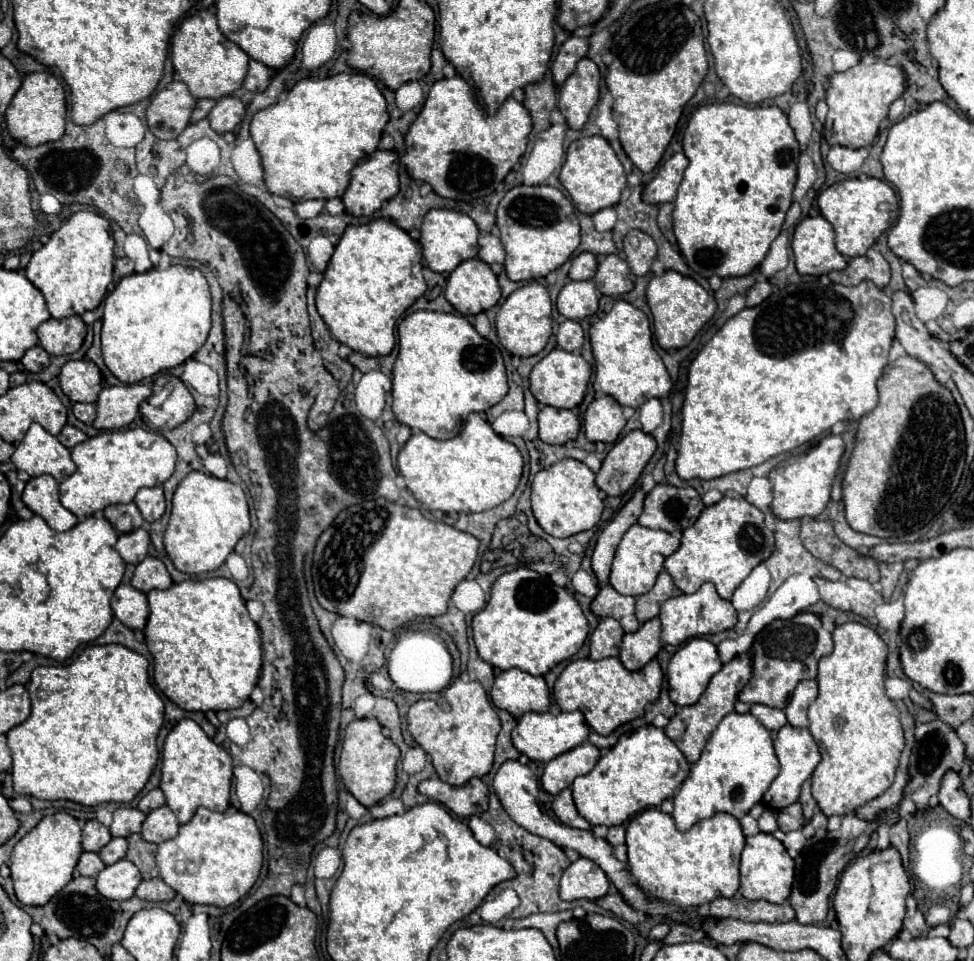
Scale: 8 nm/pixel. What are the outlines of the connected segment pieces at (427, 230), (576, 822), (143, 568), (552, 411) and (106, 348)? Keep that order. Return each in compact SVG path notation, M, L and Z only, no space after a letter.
M432 208L422 222L420 228L422 236L420 236L420 244L424 248L424 260L426 266L438 274L450 274L456 270L456 266L468 258L476 258L478 256L478 226L474 224L474 220L466 214L454 212L454 210L446 210L446 208Z
M570 788L562 790L562 792L554 798L552 810L554 810L554 814L560 818L562 824L572 826L572 828L580 828L580 830L592 830L592 824L578 814L578 810L576 810L576 806L574 806L574 800L572 800L572 790L570 790Z
M146 556L134 570L132 576L132 586L140 592L150 592L154 588L164 590L172 584L172 578L164 566L164 562L160 558L154 556Z
M544 406L540 410L540 440L546 444L566 444L574 440L581 430L581 422L570 410Z
M170 266L166 270L150 268L142 274L124 276L106 296L102 316L101 351L104 364L124 384L136 384L158 372L170 370L192 358L210 332L210 290L204 274L190 266Z

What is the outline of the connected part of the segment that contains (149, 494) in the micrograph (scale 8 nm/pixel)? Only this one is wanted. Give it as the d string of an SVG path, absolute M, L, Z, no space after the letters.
M160 486L138 490L138 494L134 498L134 504L138 506L138 510L142 512L142 516L144 516L146 522L158 520L164 514L164 510L166 510L164 492L162 492Z

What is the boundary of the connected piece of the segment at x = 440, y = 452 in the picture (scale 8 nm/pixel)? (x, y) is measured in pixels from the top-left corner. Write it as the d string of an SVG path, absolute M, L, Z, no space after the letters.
M472 412L466 418L464 430L450 440L434 440L424 432L414 432L400 448L396 466L408 490L430 510L484 512L514 494L524 460L512 442L498 436L488 420Z

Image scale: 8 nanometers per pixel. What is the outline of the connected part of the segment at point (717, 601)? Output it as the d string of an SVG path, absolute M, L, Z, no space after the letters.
M706 582L694 594L680 594L680 596L668 598L660 608L660 622L662 622L662 642L672 644L672 646L680 646L694 636L718 634L728 628L734 628L734 624L738 622L738 616L736 616L732 602L720 598L716 588L710 582Z

